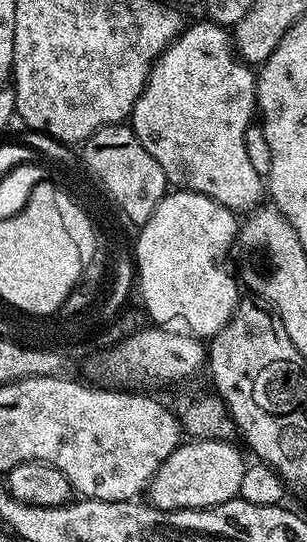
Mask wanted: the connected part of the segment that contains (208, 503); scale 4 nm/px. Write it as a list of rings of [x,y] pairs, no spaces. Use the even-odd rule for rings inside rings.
[[[194,439],[179,443],[152,477],[148,488],[150,506],[162,511],[199,511],[237,499],[248,463],[242,460],[241,453],[232,444],[224,439]]]

